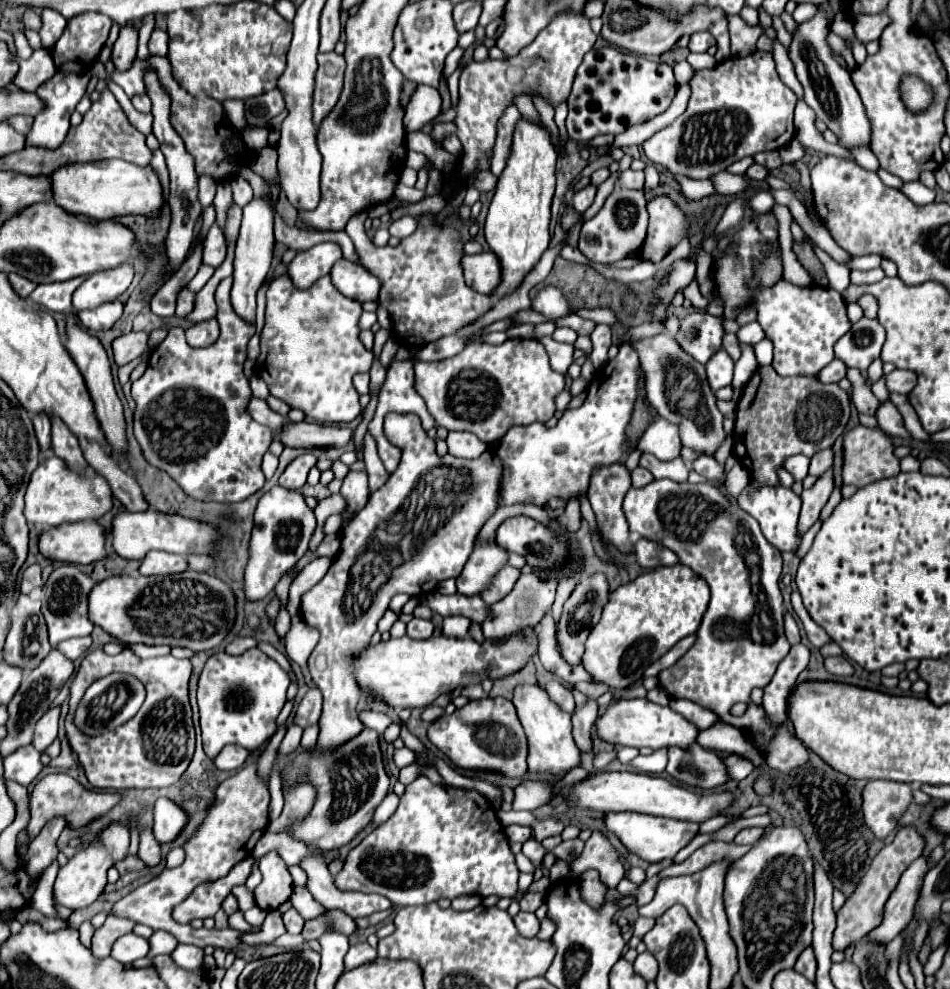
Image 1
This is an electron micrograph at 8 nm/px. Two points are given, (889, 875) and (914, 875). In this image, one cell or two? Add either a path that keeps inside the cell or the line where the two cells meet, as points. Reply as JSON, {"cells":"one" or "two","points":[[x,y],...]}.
{"cells":"two","points":[[874,928],[882,924],[885,904],[888,902],[890,895],[896,890],[904,871],[916,859],[922,856]]}

